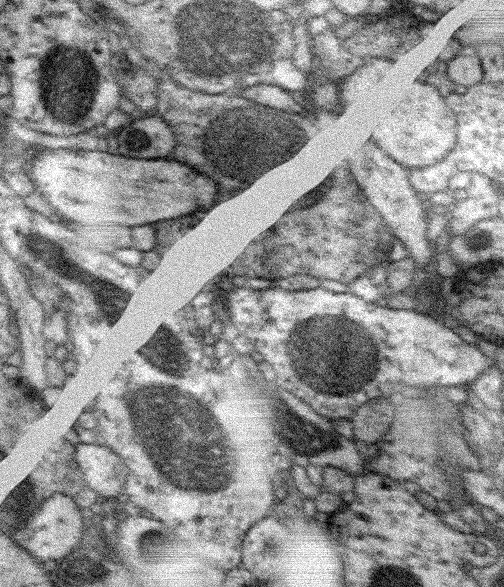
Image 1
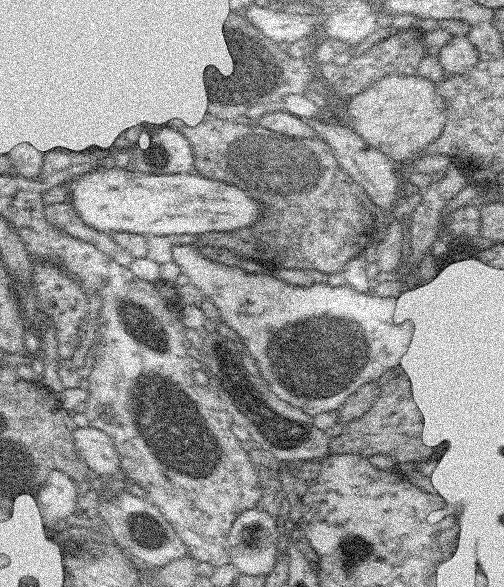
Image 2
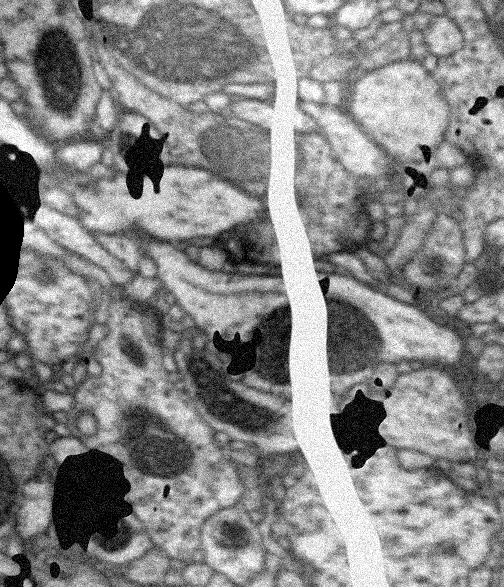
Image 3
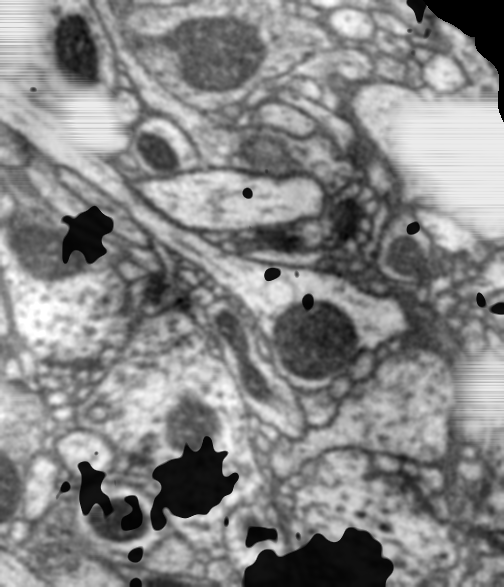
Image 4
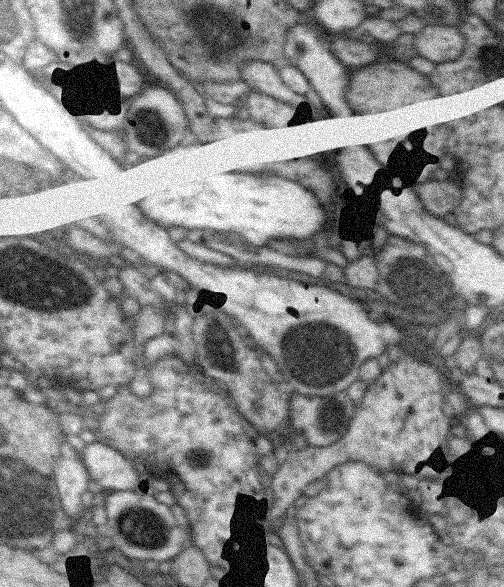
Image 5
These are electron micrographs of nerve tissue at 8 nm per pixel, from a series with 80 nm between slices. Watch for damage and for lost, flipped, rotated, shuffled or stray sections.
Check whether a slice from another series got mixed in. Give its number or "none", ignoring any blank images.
none

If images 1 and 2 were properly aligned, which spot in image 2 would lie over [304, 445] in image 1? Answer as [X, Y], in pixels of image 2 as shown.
[284, 443]

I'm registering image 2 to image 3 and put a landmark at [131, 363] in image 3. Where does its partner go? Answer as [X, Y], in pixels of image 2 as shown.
[146, 342]

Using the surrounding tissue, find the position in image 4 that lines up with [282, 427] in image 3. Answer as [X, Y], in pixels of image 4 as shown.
[294, 422]

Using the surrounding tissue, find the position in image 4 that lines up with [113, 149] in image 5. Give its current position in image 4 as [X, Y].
[126, 168]

